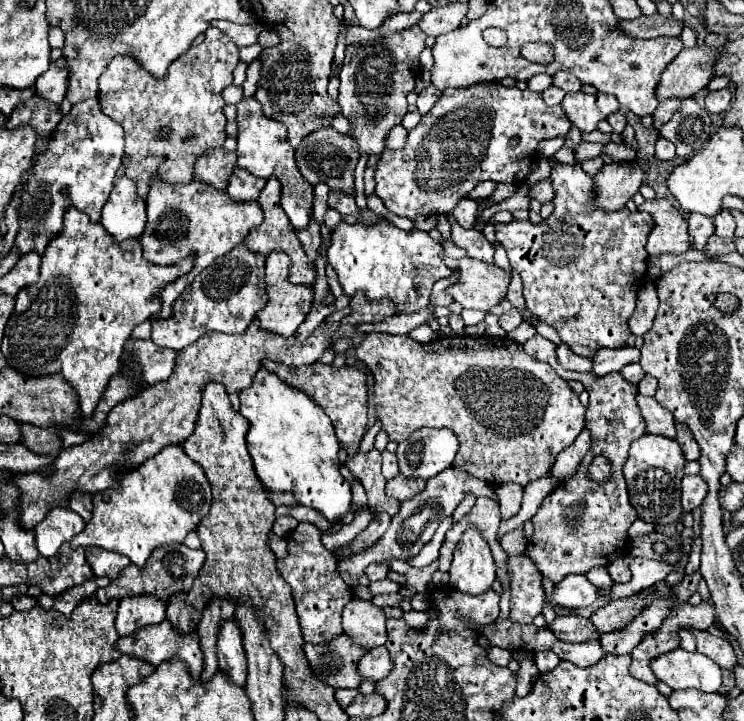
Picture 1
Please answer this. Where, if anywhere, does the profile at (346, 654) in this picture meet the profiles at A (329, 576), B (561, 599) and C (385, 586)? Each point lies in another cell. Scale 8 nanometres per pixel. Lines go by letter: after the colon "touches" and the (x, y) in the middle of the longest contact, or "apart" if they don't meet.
A: touches (324, 642)
B: apart
C: apart

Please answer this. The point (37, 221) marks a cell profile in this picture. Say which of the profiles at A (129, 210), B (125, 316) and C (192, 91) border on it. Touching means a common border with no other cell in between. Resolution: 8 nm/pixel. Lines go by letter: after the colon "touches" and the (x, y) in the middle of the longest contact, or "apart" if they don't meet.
A: touches (107, 199)
B: touches (63, 221)
C: touches (116, 123)

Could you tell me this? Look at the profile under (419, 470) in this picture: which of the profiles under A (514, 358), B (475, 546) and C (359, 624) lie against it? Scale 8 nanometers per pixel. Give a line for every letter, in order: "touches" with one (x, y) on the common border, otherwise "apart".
A: touches (438, 427)
B: apart
C: apart

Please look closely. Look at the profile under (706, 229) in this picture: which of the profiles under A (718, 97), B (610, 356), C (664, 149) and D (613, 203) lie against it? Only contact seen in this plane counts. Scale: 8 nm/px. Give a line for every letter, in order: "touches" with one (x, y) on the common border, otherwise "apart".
A: apart
B: apart
C: apart
D: apart

